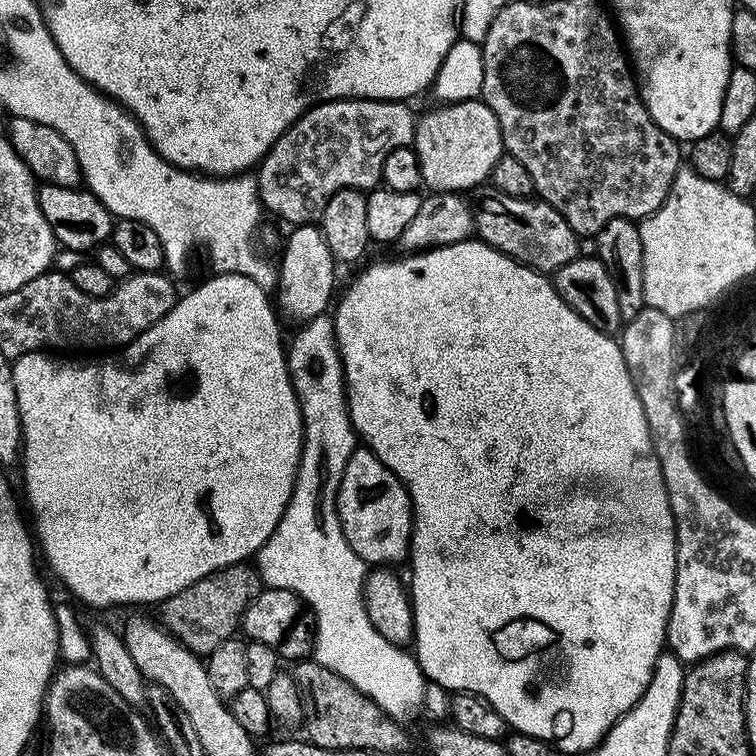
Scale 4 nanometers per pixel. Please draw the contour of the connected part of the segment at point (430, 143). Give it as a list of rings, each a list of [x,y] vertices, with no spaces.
[[[483,99],[457,100],[444,102],[440,108],[432,108],[416,121],[414,147],[418,154],[418,166],[422,166],[423,187],[434,192],[467,193],[467,188],[476,188],[487,181],[494,170],[494,162],[505,155],[502,142],[502,130],[498,126],[498,118],[494,118],[494,110],[486,106]]]

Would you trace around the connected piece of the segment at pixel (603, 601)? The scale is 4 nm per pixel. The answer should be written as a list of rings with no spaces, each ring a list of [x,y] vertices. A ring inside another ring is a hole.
[[[469,238],[441,248],[429,248],[426,252],[404,254],[399,258],[401,260],[380,260],[377,264],[370,265],[365,272],[358,273],[353,278],[352,285],[344,293],[341,291],[335,301],[334,323],[336,325],[336,349],[340,352],[340,361],[344,367],[344,394],[348,397],[348,417],[352,428],[368,449],[404,483],[404,488],[408,491],[408,497],[412,503],[410,597],[415,624],[414,655],[416,661],[429,681],[446,688],[449,693],[473,692],[475,696],[481,696],[488,703],[491,711],[502,714],[509,729],[522,734],[530,734],[534,738],[542,738],[547,744],[553,744],[561,754],[568,754],[568,752],[583,754],[599,744],[618,722],[618,718],[627,714],[636,705],[638,698],[642,698],[642,694],[648,689],[654,666],[658,662],[660,653],[666,648],[668,619],[672,613],[672,599],[676,589],[676,523],[670,510],[662,470],[656,457],[654,442],[650,438],[642,402],[638,402],[636,387],[628,373],[619,343],[609,333],[594,330],[590,322],[574,314],[574,310],[570,310],[570,306],[566,306],[564,299],[557,294],[555,283],[547,275],[536,272],[533,268],[528,268],[516,260],[511,260],[509,256],[502,255],[489,244],[476,238]]]

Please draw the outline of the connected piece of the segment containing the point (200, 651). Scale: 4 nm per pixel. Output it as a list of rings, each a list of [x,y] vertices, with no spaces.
[[[251,563],[232,564],[228,568],[211,572],[206,578],[178,590],[178,594],[161,600],[158,605],[158,620],[170,635],[182,641],[195,656],[206,658],[218,646],[222,646],[222,642],[237,635],[244,619],[244,611],[261,590],[260,573]]]

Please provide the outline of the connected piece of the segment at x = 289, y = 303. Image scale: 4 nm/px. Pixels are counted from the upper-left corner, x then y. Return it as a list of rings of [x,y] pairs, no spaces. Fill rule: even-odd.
[[[297,224],[291,231],[284,240],[284,253],[278,259],[274,300],[283,315],[285,312],[295,322],[307,322],[329,311],[337,291],[338,262],[330,254],[330,246],[326,246],[326,238],[316,224]]]

